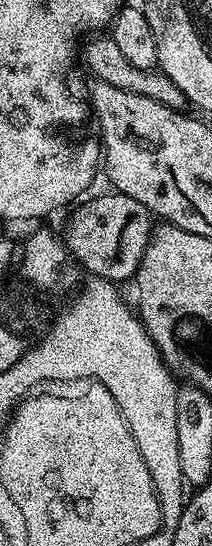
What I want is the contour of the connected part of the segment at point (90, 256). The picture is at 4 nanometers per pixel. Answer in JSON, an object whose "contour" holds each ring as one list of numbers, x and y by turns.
{"contour":[[116,191,108,192,90,201,82,200,76,206,78,209,70,215,65,225,63,244,70,258,86,269,86,274,122,283,128,277,129,280,136,278,143,251,153,236,155,217,143,203,139,203,139,199,131,199,131,195]]}

